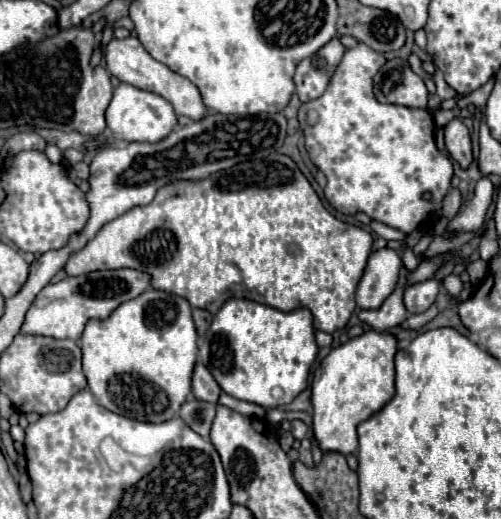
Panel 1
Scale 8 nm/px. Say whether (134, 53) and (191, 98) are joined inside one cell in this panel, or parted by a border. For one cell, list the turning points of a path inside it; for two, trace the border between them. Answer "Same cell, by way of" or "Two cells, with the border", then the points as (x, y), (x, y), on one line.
Same cell, by way of (144, 60)

